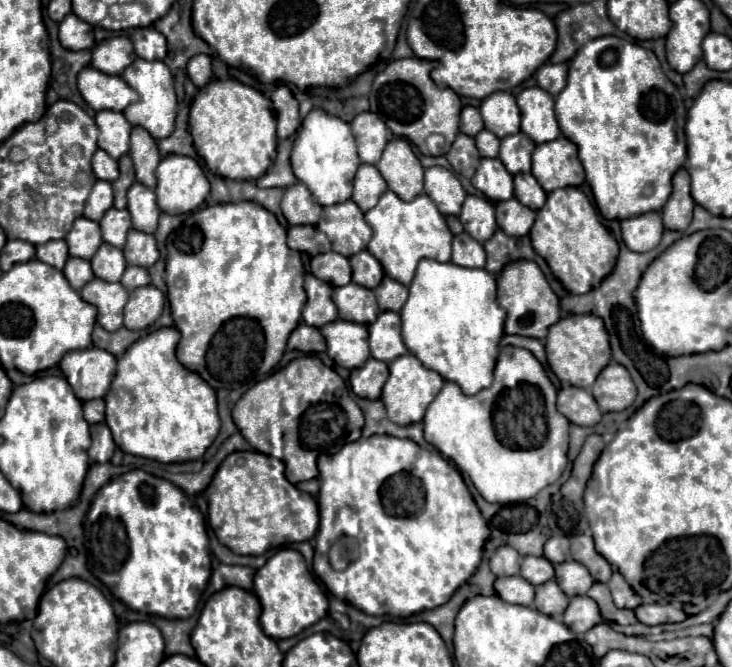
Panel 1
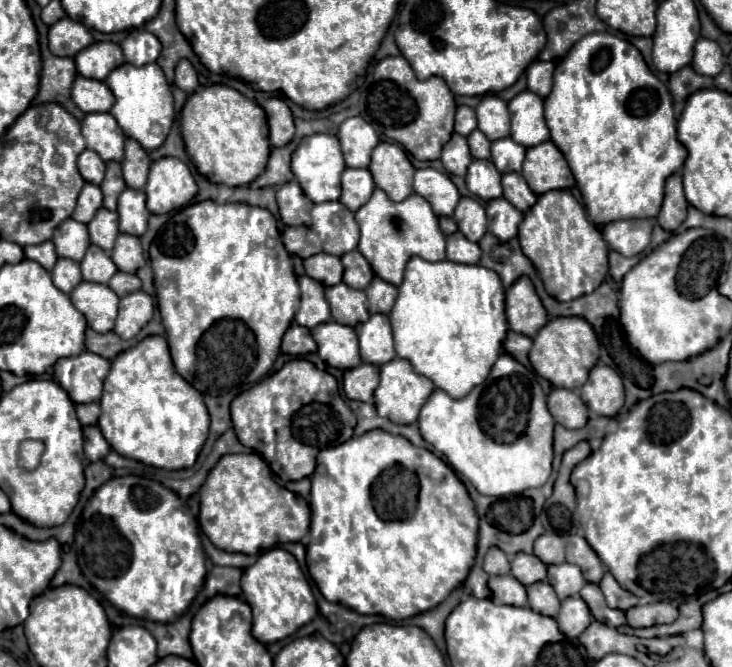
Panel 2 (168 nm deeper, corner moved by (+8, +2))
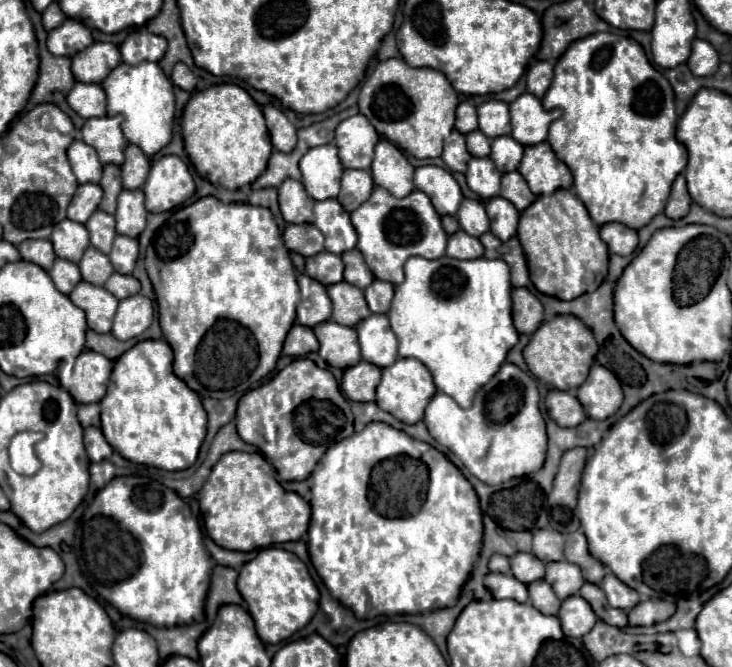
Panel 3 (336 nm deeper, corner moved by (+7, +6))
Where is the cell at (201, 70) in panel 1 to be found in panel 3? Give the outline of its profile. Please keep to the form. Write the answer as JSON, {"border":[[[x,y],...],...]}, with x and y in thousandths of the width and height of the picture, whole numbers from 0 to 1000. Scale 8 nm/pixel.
{"border":[[[239,96],[239,102],[236,102],[236,108],[234,108],[234,120],[236,120],[236,126],[239,129],[245,129],[247,135],[255,135],[255,138],[264,138],[266,135],[266,114],[264,114],[264,108],[253,99],[253,96]]]}

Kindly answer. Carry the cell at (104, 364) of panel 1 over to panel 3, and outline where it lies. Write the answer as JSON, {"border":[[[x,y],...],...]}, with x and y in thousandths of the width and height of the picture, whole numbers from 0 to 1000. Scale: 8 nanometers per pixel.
{"border":[[[116,525],[105,534],[96,552],[92,544],[83,544],[78,564],[83,579],[102,597],[105,606],[127,606],[143,594],[152,552],[154,543],[149,537]]]}

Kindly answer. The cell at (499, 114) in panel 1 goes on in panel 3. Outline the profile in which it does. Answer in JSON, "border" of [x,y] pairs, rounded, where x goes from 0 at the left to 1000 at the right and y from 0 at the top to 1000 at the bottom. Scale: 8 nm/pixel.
{"border":[[[665,150],[652,162],[652,171],[654,171],[654,195],[665,201],[665,207],[698,201],[695,159],[690,153]]]}

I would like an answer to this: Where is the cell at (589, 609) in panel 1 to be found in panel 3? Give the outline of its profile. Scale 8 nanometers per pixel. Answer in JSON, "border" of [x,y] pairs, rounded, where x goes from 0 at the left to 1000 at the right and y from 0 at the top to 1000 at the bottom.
{"border":[[[783,891],[780,897],[769,900],[761,927],[766,930],[769,951],[775,951],[777,957],[799,954],[816,933],[813,918],[807,915],[807,909],[802,909],[802,903],[796,903],[791,891]]]}

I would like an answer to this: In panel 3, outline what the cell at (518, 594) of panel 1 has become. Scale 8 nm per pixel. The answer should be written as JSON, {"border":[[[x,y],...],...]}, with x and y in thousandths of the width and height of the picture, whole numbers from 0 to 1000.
{"border":[[[665,861],[663,882],[673,891],[673,897],[698,897],[704,903],[720,903],[720,879],[709,873],[698,861]]]}

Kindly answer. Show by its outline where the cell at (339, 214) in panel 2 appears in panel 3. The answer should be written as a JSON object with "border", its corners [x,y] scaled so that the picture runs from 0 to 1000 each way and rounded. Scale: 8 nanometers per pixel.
{"border":[[[452,297],[430,303],[430,339],[444,354],[444,375],[455,381],[469,381],[485,372],[485,342],[480,339],[477,321],[469,309]]]}

